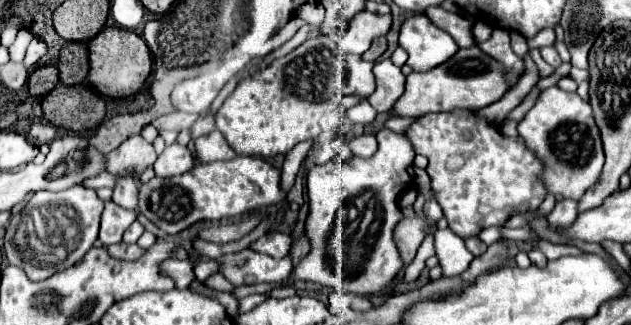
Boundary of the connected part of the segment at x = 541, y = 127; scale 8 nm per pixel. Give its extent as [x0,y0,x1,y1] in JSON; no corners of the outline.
[519,87,603,199]

